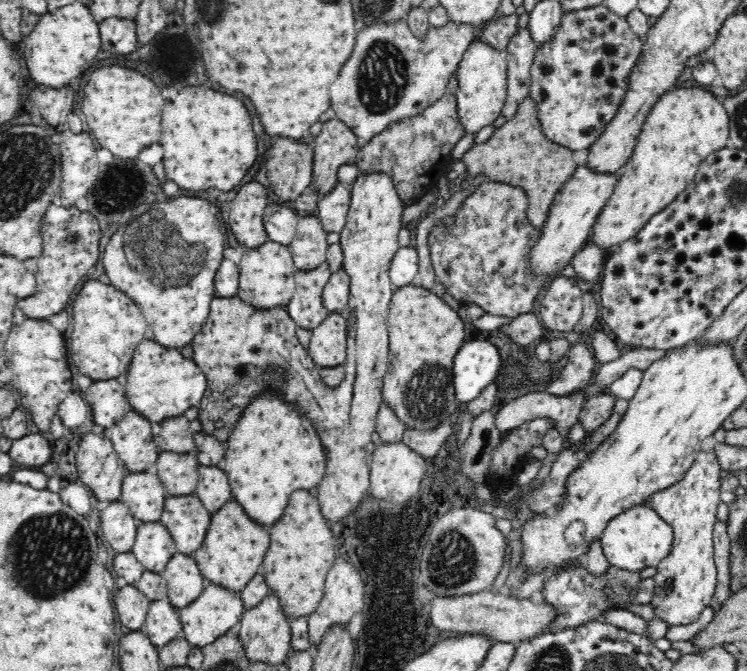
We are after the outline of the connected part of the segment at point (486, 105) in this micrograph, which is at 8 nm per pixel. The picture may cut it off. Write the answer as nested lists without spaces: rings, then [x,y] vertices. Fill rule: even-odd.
[[[474,40],[463,54],[456,71],[459,83],[456,92],[458,119],[466,133],[476,134],[480,129],[492,125],[504,109],[507,98],[506,50]]]

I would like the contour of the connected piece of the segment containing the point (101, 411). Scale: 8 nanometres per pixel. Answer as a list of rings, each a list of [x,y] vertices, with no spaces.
[[[116,380],[94,384],[86,400],[94,406],[94,422],[106,429],[112,426],[114,420],[122,418],[126,408],[130,412],[130,402],[126,404],[124,400],[124,388]]]

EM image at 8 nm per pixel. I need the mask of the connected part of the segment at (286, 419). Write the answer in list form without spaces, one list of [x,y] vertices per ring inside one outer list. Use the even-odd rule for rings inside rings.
[[[267,392],[246,406],[225,445],[220,468],[227,474],[232,500],[266,528],[282,518],[292,492],[316,488],[327,471],[321,438],[310,421],[295,406]]]

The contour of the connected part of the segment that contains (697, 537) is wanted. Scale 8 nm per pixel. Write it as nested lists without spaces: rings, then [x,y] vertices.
[[[714,449],[700,451],[682,480],[650,495],[652,509],[674,531],[672,550],[656,567],[658,572],[653,577],[656,588],[649,603],[654,607],[655,617],[662,618],[670,627],[696,622],[703,610],[711,606],[717,586],[712,532],[717,521],[716,507],[720,501],[723,471]]]

